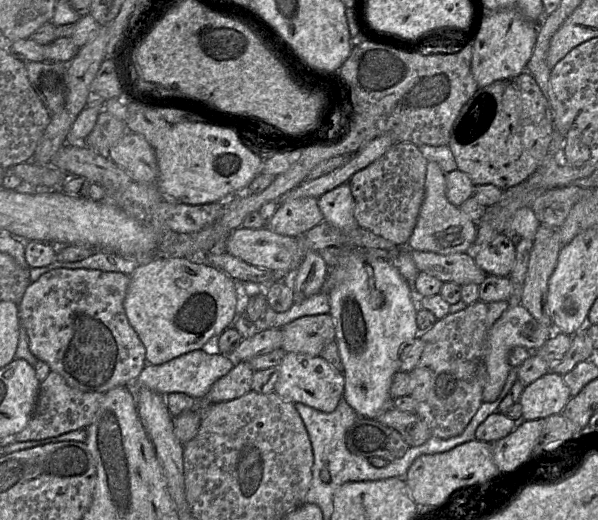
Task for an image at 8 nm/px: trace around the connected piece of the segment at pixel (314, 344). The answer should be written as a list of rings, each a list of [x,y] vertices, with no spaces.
[[[331,314],[303,316],[281,328],[284,353],[317,356],[329,342],[335,340],[335,324]]]

